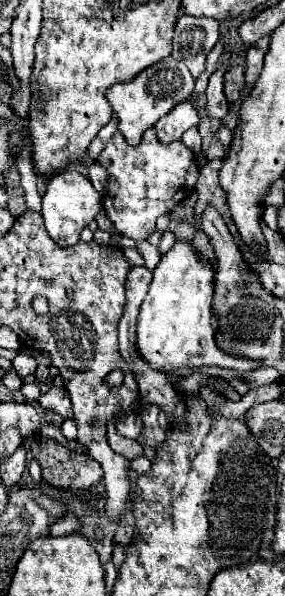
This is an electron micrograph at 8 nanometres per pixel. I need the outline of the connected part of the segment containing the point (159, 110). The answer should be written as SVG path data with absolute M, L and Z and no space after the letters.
M172 57L162 59L160 63L152 65L150 69L142 71L132 79L130 83L118 83L106 91L106 99L114 111L114 117L118 119L118 131L124 135L126 143L136 147L144 135L146 129L154 127L160 117L164 117L168 111L172 111L178 103L188 99L194 91L194 79L188 71L188 67L182 61L176 61Z

